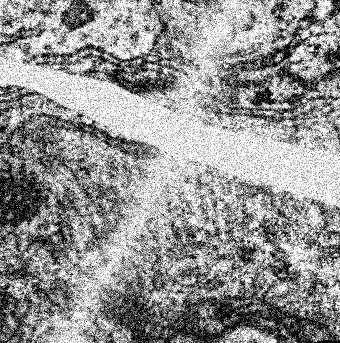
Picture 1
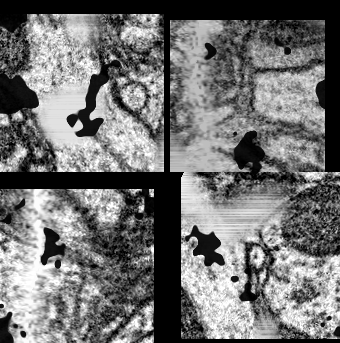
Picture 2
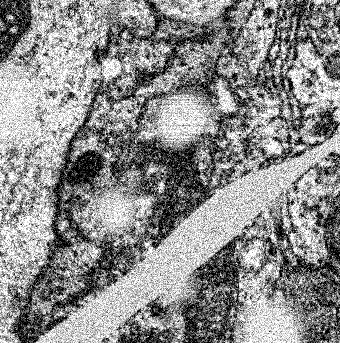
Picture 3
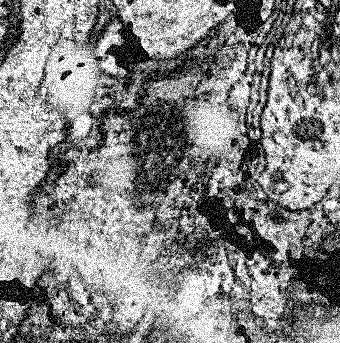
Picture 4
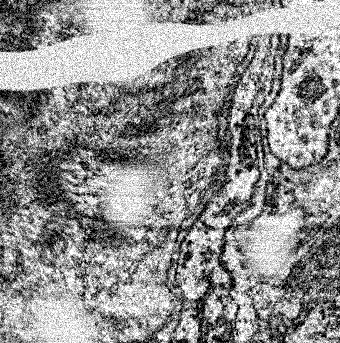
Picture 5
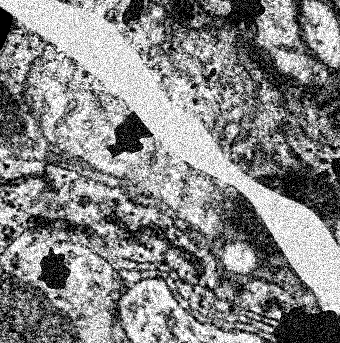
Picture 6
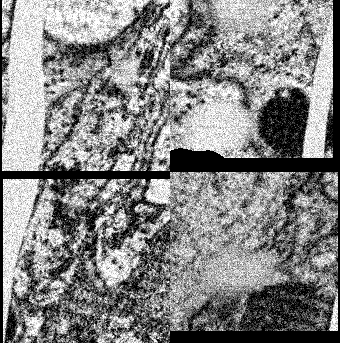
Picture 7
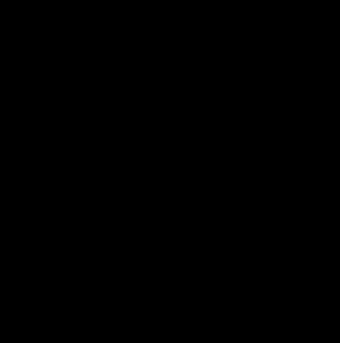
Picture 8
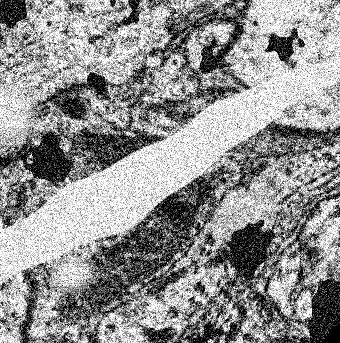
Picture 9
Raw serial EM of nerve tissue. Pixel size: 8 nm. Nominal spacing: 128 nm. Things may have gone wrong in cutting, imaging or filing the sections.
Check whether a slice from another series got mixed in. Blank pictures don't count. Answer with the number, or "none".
2

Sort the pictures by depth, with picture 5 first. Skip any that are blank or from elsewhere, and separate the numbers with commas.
5, 1, 6, 4, 3, 9, 7

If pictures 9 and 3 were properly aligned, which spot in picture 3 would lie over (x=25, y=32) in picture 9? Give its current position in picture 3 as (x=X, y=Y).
(x=6, y=145)

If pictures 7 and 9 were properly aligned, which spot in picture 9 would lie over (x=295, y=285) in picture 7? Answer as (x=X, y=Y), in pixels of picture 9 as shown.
(x=135, y=144)

